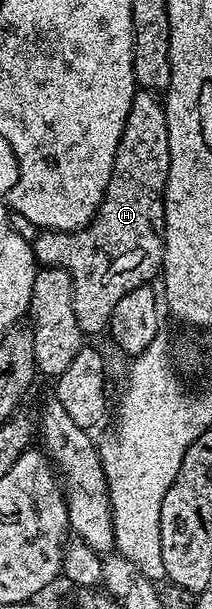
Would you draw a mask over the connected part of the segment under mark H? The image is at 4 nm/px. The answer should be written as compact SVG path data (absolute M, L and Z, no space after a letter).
M146 90L136 91L133 98L133 106L129 110L129 118L125 122L125 130L121 134L121 142L117 146L117 158L113 166L113 174L109 178L109 186L103 195L101 206L97 210L97 214L89 223L83 227L73 230L72 232L48 232L40 231L39 235L34 237L33 247L35 249L35 258L40 265L54 266L63 268L69 274L69 278L73 282L73 312L77 314L77 324L81 326L81 330L88 337L95 336L98 332L106 333L111 323L111 315L113 309L117 307L117 302L121 302L121 298L125 298L125 294L129 294L129 290L137 290L143 284L151 284L152 281L160 275L163 267L163 227L165 226L165 206L163 205L163 191L167 185L167 175L169 174L169 162L171 155L169 154L169 134L167 133L167 110L164 101L160 99L156 93Z

